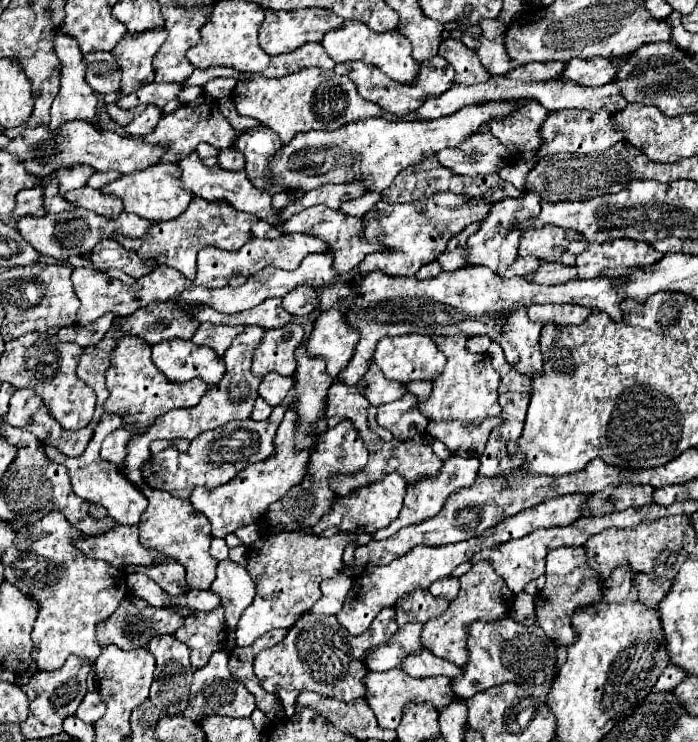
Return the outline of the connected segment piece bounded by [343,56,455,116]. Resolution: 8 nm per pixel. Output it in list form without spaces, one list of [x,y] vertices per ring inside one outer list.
[[[433,56],[427,62],[423,62],[419,78],[411,86],[399,86],[399,82],[387,78],[387,74],[383,74],[379,68],[375,68],[371,64],[365,64],[365,62],[355,62],[355,68],[353,70],[347,68],[347,70],[343,70],[343,74],[347,74],[355,82],[357,92],[359,92],[361,98],[365,98],[365,100],[381,106],[385,112],[389,112],[393,116],[413,114],[425,100],[441,96],[455,82],[455,70],[453,70],[453,66],[445,58],[441,58],[441,56]]]

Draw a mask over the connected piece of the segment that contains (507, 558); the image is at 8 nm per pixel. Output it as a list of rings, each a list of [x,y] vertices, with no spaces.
[[[579,518],[575,520],[571,526],[563,526],[563,528],[551,528],[551,530],[535,530],[531,534],[527,534],[525,538],[519,538],[515,542],[505,542],[503,546],[495,548],[495,550],[481,550],[479,554],[475,554],[471,558],[471,562],[479,562],[479,560],[489,560],[495,568],[495,572],[505,580],[505,584],[509,586],[509,590],[513,594],[519,594],[531,580],[537,580],[543,572],[545,572],[545,556],[549,550],[559,548],[559,546],[583,546],[587,542],[589,536],[597,534],[601,530],[597,530],[597,520],[595,520],[595,528],[593,528],[593,518]]]

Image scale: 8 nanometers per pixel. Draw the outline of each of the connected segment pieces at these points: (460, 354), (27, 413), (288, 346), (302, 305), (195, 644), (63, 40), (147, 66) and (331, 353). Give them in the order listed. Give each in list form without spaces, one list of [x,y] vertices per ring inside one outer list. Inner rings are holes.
[[[457,334],[443,338],[439,342],[439,350],[447,356],[447,366],[439,378],[433,380],[431,396],[419,402],[419,410],[427,414],[429,420],[461,420],[479,424],[487,416],[499,416],[499,402],[497,402],[497,386],[499,374],[491,366],[489,354],[473,354],[467,350],[465,342],[469,336]]]
[[[19,388],[15,390],[11,404],[9,404],[9,414],[5,414],[1,420],[11,424],[11,426],[19,426],[25,428],[27,422],[31,420],[31,414],[43,404],[43,400],[31,390],[31,388]]]
[[[293,322],[277,330],[267,330],[253,354],[253,374],[265,376],[269,372],[279,372],[283,376],[293,376],[297,368],[293,352],[303,342],[303,334],[303,328]]]
[[[297,286],[283,298],[283,308],[293,316],[309,316],[317,310],[317,302],[317,292],[311,286]]]
[[[217,606],[211,612],[193,612],[175,632],[175,638],[191,648],[191,666],[195,670],[205,666],[211,654],[219,648],[225,648],[227,644],[223,608]]]
[[[57,30],[55,52],[57,52],[57,56],[59,56],[61,64],[63,64],[63,70],[61,70],[61,88],[59,88],[59,94],[57,94],[57,98],[53,102],[53,108],[51,108],[51,124],[49,124],[49,128],[57,130],[65,122],[71,122],[71,120],[83,120],[83,122],[89,122],[89,124],[99,128],[99,120],[97,120],[97,94],[95,94],[95,90],[85,80],[83,54],[81,54],[77,42],[73,38],[67,38],[61,30]]]
[[[165,28],[157,30],[147,30],[147,32],[127,32],[119,44],[113,48],[113,56],[117,64],[121,66],[121,82],[123,90],[121,96],[131,94],[139,90],[145,84],[151,84],[155,74],[153,74],[153,56],[161,48],[161,44],[167,38]]]
[[[327,310],[317,316],[307,350],[311,356],[325,358],[327,374],[337,378],[339,370],[343,370],[351,360],[357,338],[359,334],[355,334],[355,330],[347,330],[347,322],[339,318],[339,310]]]

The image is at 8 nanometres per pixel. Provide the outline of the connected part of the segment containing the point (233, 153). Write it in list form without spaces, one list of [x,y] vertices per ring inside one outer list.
[[[231,148],[231,150],[221,150],[219,152],[219,166],[225,168],[225,170],[233,170],[233,172],[239,172],[245,168],[245,158],[239,150]]]

